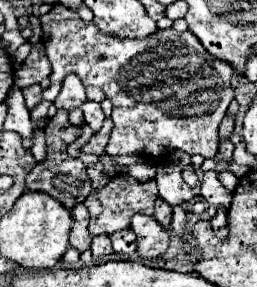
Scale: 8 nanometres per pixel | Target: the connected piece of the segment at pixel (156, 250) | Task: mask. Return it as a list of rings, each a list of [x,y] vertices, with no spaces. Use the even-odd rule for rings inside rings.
[[[136,212],[136,216],[132,216],[132,224],[130,228],[136,232],[138,236],[138,254],[142,258],[156,258],[162,256],[168,248],[168,232],[166,228],[162,228],[152,216],[144,216],[140,212]]]

